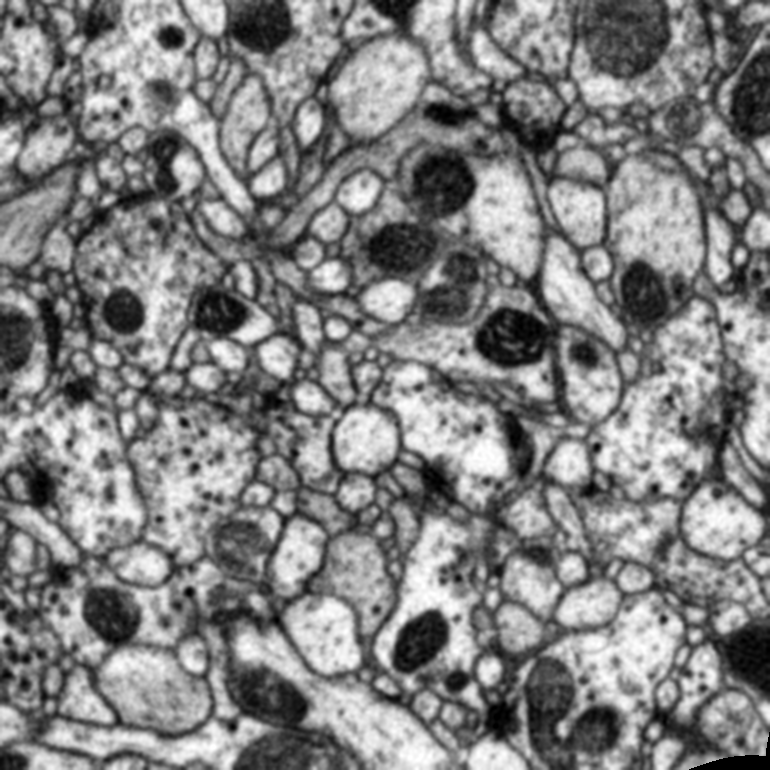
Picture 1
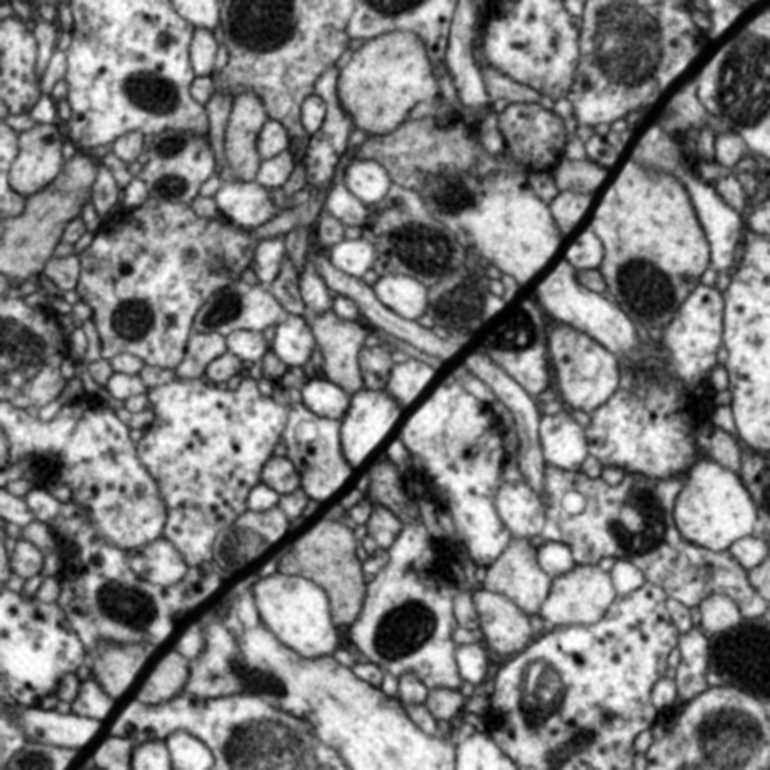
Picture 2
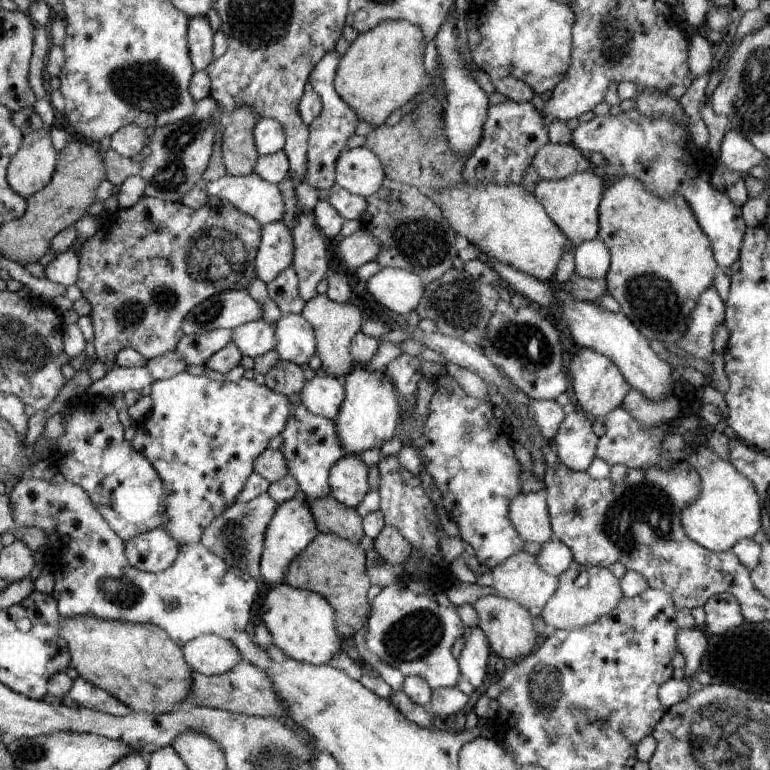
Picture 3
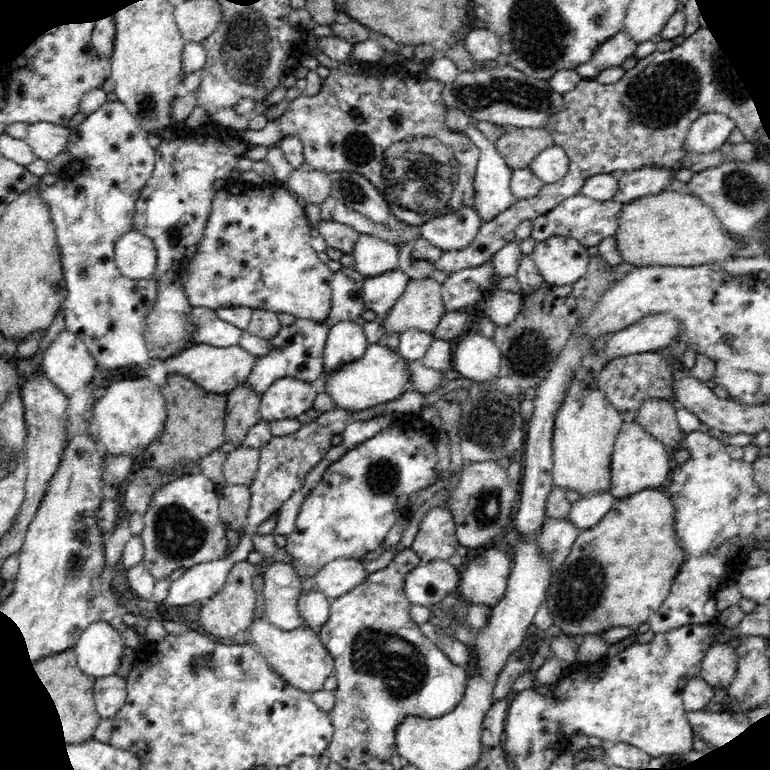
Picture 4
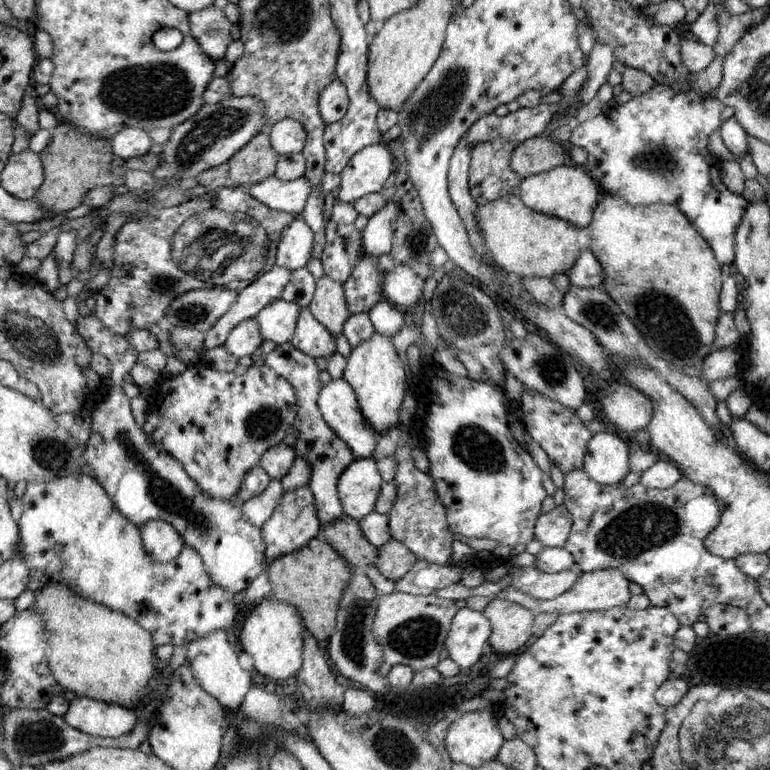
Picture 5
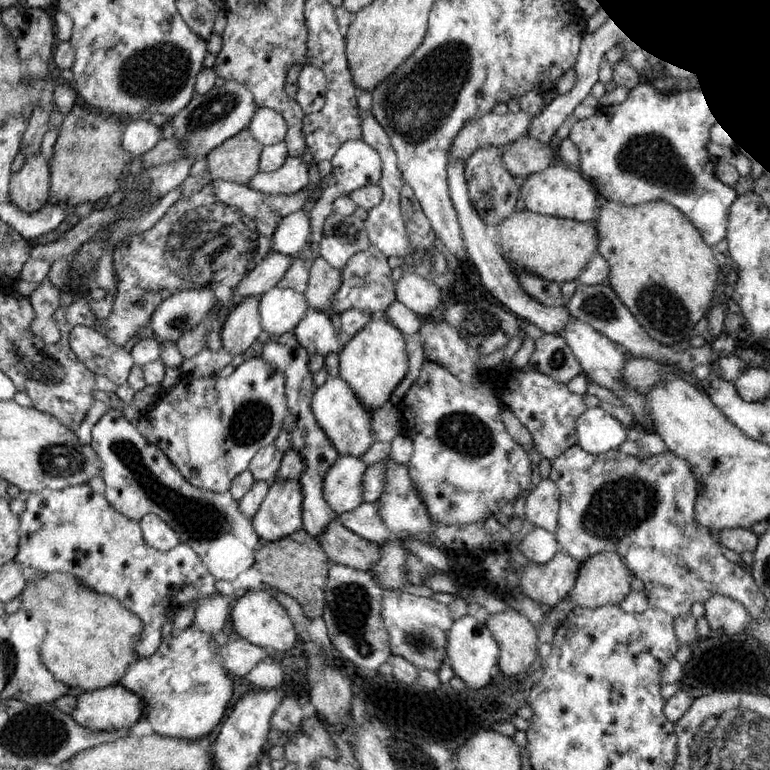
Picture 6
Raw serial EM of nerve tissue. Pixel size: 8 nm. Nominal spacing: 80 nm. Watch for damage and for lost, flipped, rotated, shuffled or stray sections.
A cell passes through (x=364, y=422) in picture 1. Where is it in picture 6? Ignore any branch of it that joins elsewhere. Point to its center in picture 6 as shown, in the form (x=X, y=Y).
(x=377, y=359)

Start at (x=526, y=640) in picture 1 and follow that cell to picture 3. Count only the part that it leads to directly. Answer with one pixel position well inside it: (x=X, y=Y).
(x=511, y=631)

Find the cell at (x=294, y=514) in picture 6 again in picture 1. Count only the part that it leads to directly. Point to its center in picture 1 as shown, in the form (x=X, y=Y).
(x=300, y=555)

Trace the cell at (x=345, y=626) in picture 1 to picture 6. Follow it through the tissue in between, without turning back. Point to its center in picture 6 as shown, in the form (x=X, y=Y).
(x=259, y=617)

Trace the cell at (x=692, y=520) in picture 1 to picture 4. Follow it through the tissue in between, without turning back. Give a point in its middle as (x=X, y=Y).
(x=442, y=749)

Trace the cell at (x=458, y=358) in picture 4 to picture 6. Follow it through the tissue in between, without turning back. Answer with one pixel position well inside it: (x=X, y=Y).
(x=418, y=294)

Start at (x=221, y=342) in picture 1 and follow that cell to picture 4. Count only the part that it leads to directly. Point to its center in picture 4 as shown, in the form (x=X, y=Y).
(x=373, y=258)

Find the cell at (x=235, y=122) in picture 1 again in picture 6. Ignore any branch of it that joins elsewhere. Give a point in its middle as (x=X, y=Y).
(x=236, y=161)

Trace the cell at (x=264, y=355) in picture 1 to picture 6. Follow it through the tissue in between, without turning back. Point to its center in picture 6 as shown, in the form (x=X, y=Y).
(x=317, y=334)

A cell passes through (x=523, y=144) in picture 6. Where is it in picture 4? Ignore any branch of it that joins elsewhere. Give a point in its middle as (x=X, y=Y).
(x=657, y=417)

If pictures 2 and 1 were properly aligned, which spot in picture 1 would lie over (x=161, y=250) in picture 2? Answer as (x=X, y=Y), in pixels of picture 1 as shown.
(x=155, y=246)

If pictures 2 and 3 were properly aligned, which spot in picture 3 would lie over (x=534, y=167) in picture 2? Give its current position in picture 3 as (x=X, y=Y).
(x=522, y=156)

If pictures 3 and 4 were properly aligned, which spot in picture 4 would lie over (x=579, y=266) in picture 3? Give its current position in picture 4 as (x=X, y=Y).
(x=581, y=500)

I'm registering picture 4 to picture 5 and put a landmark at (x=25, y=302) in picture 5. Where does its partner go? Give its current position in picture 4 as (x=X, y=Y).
(x=278, y=41)

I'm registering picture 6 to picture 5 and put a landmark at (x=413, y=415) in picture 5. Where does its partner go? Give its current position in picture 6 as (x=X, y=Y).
(x=404, y=408)

